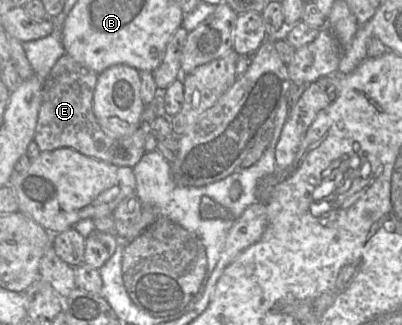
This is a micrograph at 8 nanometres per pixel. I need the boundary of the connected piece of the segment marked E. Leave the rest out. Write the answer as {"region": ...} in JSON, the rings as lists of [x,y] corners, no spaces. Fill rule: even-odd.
{"region":[[[64,53],[43,81],[42,102],[34,141],[40,151],[72,148],[84,156],[115,166],[133,168],[145,154],[145,141],[157,117],[145,107],[135,131],[126,137],[110,138],[101,129],[93,112],[93,96],[99,74]]]}

